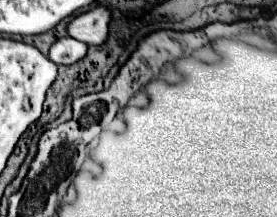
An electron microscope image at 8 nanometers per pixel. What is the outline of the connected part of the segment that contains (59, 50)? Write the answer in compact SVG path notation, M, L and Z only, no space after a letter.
M65 36L65 38L59 38L59 40L51 46L47 58L49 58L51 62L59 64L59 66L61 66L61 64L69 66L69 64L75 64L77 60L81 60L81 58L85 56L85 52L87 52L87 46L85 46L85 44L81 44L81 42L77 42L77 40L69 40L69 36Z

